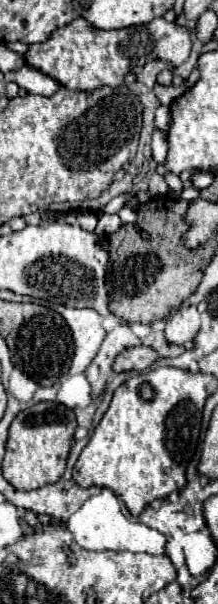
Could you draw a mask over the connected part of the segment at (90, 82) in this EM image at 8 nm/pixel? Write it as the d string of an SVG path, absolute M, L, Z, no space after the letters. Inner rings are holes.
M79 17L67 27L57 29L57 33L49 37L49 41L29 45L25 61L27 65L39 69L41 73L65 85L67 89L93 91L105 85L109 87L123 85L125 75L133 65L143 65L159 59L171 63L173 67L179 67L189 59L191 47L193 43L189 29L179 27L177 23L169 23L163 17L157 17L147 25L117 31L101 31Z

